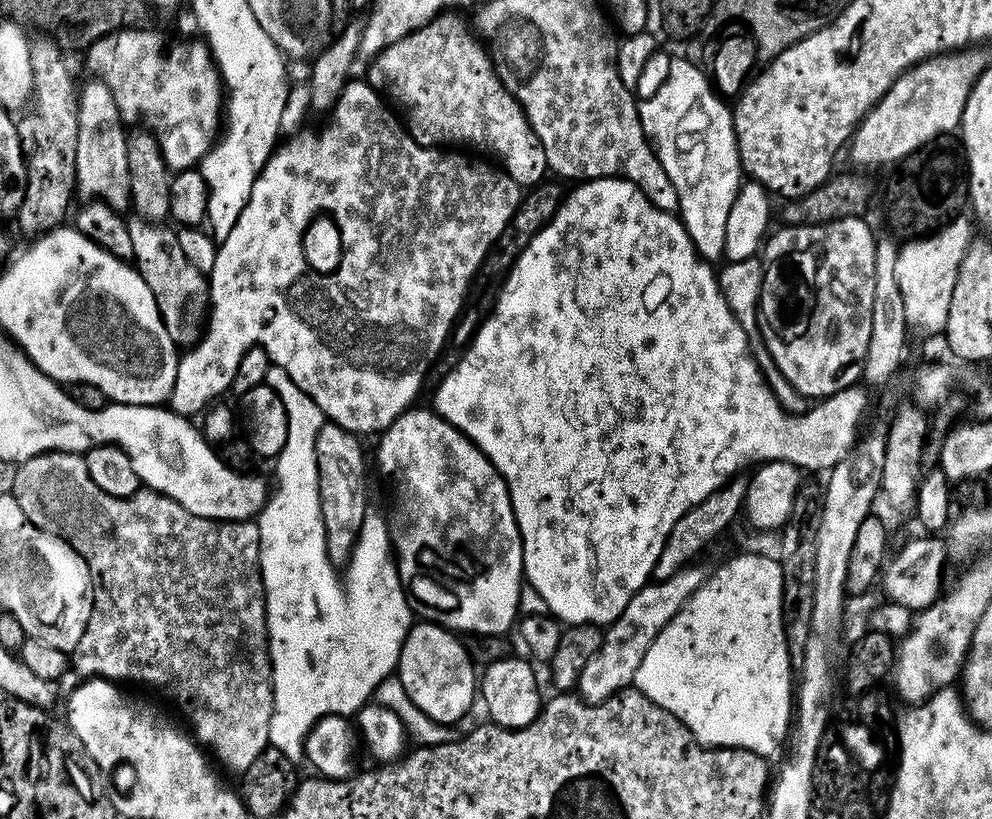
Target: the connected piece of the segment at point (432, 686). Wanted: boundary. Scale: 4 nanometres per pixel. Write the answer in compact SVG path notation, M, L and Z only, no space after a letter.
M413 623L400 651L400 661L396 664L395 675L400 676L398 684L405 688L414 706L436 724L458 725L459 720L471 710L472 699L475 701L478 696L478 672L472 669L472 660L459 639L463 640L455 631L445 628L442 624Z

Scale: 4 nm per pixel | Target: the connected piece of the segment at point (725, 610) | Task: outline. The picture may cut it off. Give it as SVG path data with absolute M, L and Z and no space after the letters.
M744 552L741 556L736 556L733 560L728 560L716 573L709 575L705 579L704 583L700 585L700 589L692 595L691 598L686 601L682 606L682 610L672 619L672 621L666 625L662 631L658 634L655 645L646 650L646 654L642 658L642 666L638 666L638 674L634 681L635 687L639 688L640 691L646 693L649 698L655 700L673 710L678 710L679 715L682 717L685 726L692 731L694 738L700 743L709 748L745 748L751 752L757 752L759 756L768 758L771 757L771 752L779 746L780 743L785 743L786 737L790 732L790 725L794 720L794 669L792 663L790 662L790 654L788 653L788 643L786 642L786 634L784 633L784 583L782 582L782 570L780 569L779 563L775 559L772 560L768 556L759 556L756 552Z

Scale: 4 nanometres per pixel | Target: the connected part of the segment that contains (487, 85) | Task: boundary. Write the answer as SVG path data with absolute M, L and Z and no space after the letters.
M445 10L432 17L421 28L414 29L410 34L398 38L398 42L386 46L386 50L372 59L366 79L373 88L386 94L393 105L401 104L404 107L403 123L419 144L448 146L451 145L448 144L451 140L456 144L473 144L474 147L497 156L501 160L499 163L503 171L514 178L516 184L536 184L543 176L549 175L546 150L542 150L528 115L520 107L516 97L505 90L503 82L497 76L489 49L481 43L477 33L469 25L469 29L464 25L463 18L455 16L456 14L455 11Z

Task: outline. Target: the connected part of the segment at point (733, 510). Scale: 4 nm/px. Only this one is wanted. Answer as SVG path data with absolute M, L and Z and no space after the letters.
M733 478L719 488L717 492L710 494L710 498L706 498L702 502L698 502L698 506L686 510L686 514L682 514L682 518L678 518L678 522L674 522L674 530L670 530L670 534L662 546L662 554L658 554L658 562L654 566L651 579L653 581L665 580L689 567L695 561L692 559L711 540L718 539L735 522L736 515L738 517L741 515L744 507L744 496L747 492L748 480Z

